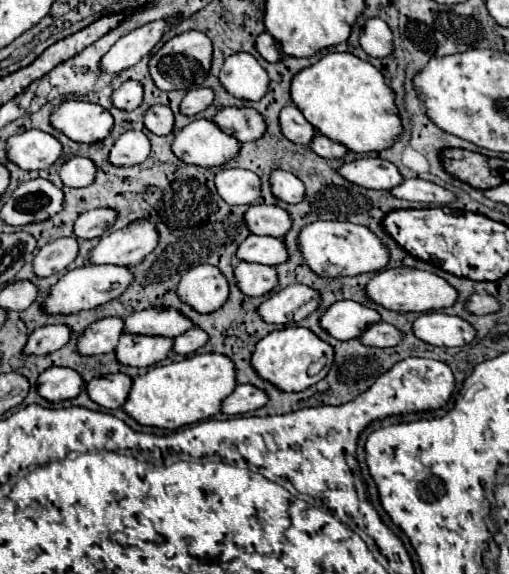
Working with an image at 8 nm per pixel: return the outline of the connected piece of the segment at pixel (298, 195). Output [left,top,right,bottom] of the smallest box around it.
[270,170,304,204]

